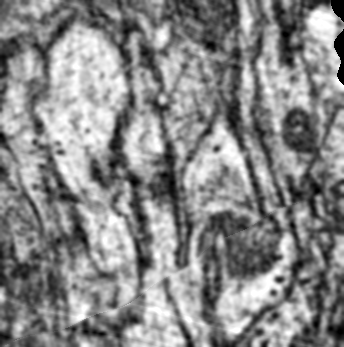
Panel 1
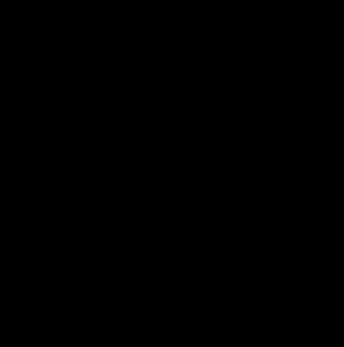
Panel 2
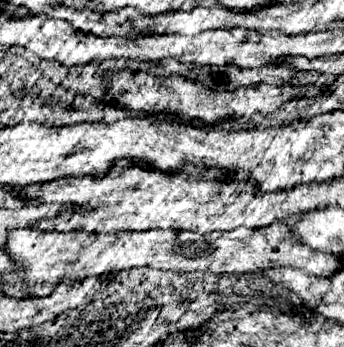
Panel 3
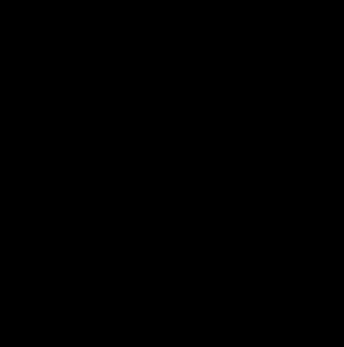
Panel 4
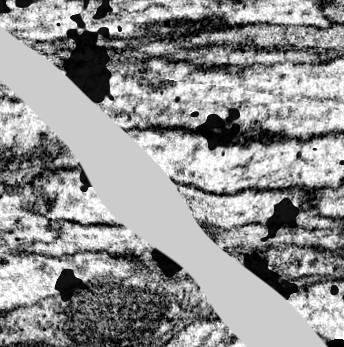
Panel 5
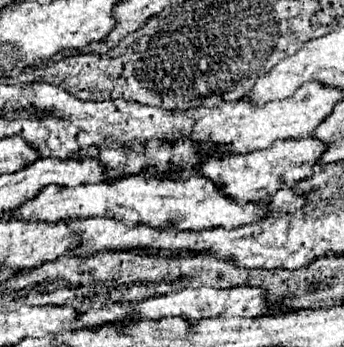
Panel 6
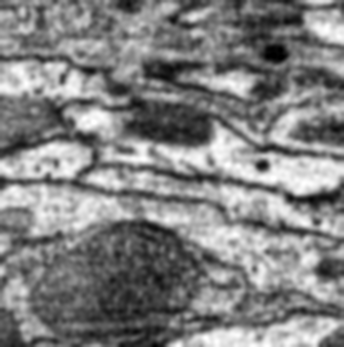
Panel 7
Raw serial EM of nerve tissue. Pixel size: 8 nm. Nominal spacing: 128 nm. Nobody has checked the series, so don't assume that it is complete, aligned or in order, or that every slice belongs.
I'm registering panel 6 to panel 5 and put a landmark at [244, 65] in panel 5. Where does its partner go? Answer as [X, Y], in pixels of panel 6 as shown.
[119, 263]

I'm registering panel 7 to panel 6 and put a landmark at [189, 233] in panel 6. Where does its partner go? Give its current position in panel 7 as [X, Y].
[169, 111]

